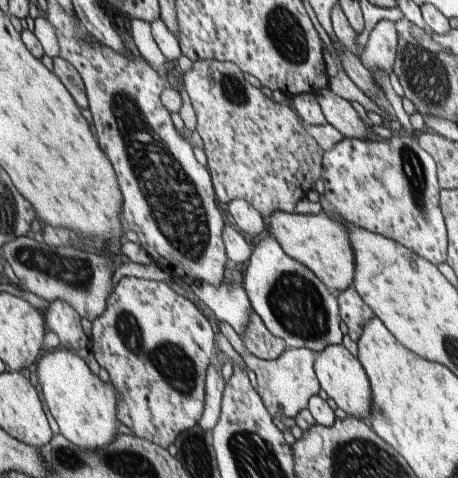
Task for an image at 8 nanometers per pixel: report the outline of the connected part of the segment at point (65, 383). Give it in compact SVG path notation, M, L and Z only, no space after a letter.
M56 348L47 351L35 366L34 379L44 392L49 414L54 417L60 434L82 450L96 450L116 443L120 392L112 382L106 386L94 376L86 362L74 351Z

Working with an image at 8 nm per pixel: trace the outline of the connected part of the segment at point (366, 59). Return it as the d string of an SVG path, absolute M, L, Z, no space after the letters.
M387 19L380 20L368 34L368 41L359 58L382 92L384 90L373 74L383 71L389 75L394 70L395 61L398 59L398 49L399 32L394 22Z

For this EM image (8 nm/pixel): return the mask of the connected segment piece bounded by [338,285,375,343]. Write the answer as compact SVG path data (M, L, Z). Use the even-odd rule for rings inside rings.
M354 286L338 292L340 302L340 313L343 314L344 324L348 327L348 335L355 343L363 336L363 329L368 320L375 318L375 313L364 303L362 297L356 292Z

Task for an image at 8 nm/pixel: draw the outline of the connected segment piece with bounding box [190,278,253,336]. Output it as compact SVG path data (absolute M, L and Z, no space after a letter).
M224 278L224 284L216 288L212 284L205 286L194 282L190 283L190 288L201 303L214 312L218 321L227 322L240 336L246 332L253 309L243 282L228 282Z

